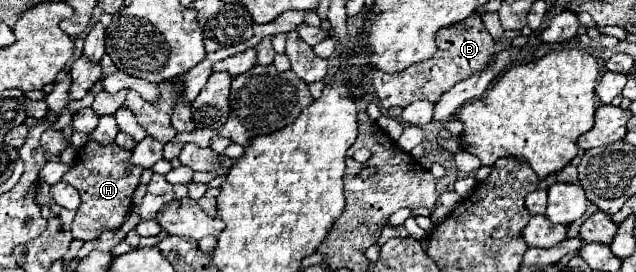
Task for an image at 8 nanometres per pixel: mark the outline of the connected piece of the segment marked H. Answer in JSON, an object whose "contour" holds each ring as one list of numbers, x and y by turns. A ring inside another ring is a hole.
{"contour":[[89,141,71,169,63,175,63,181,73,185,81,195,81,207,77,209,77,215,73,219,71,231,73,239,81,241,93,241,103,231,117,231,125,219,131,213,131,197,135,187,139,185,139,177,143,173,143,167,137,167,131,163,131,151,119,147,117,143,111,145,99,145,97,141]]}

